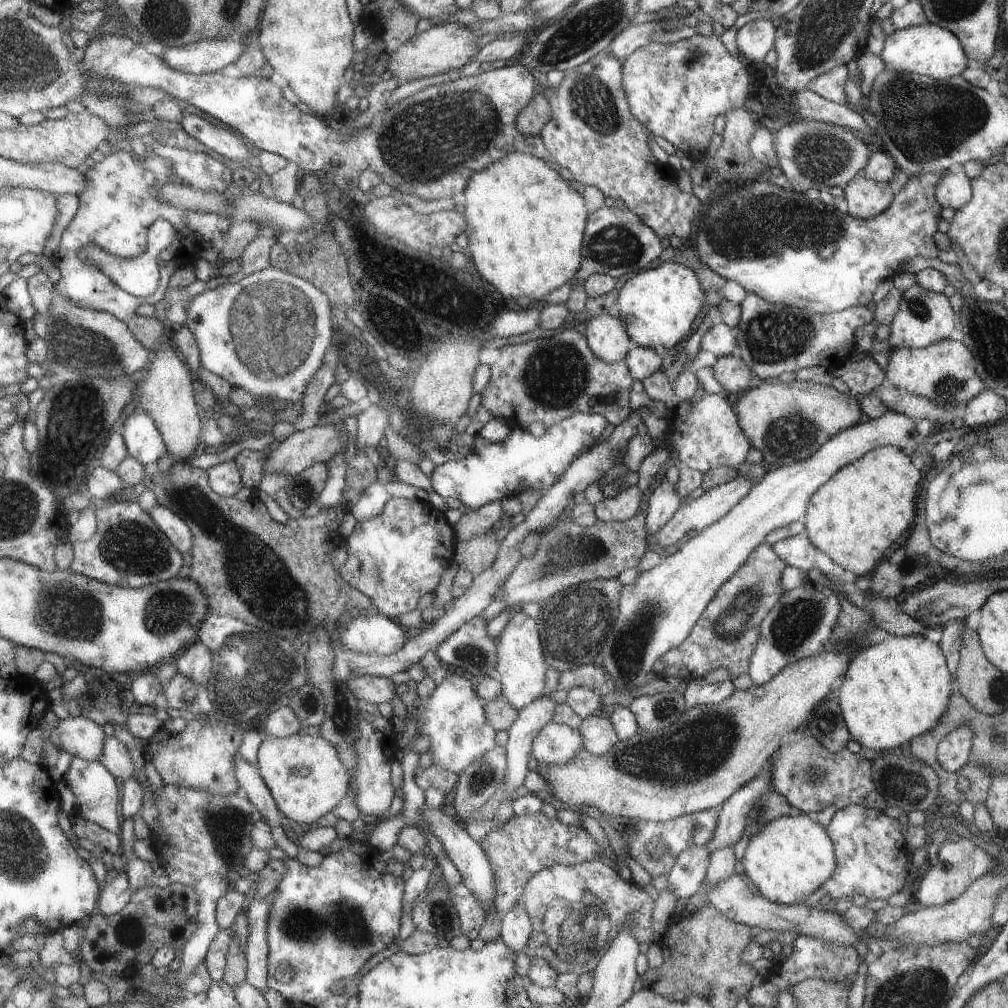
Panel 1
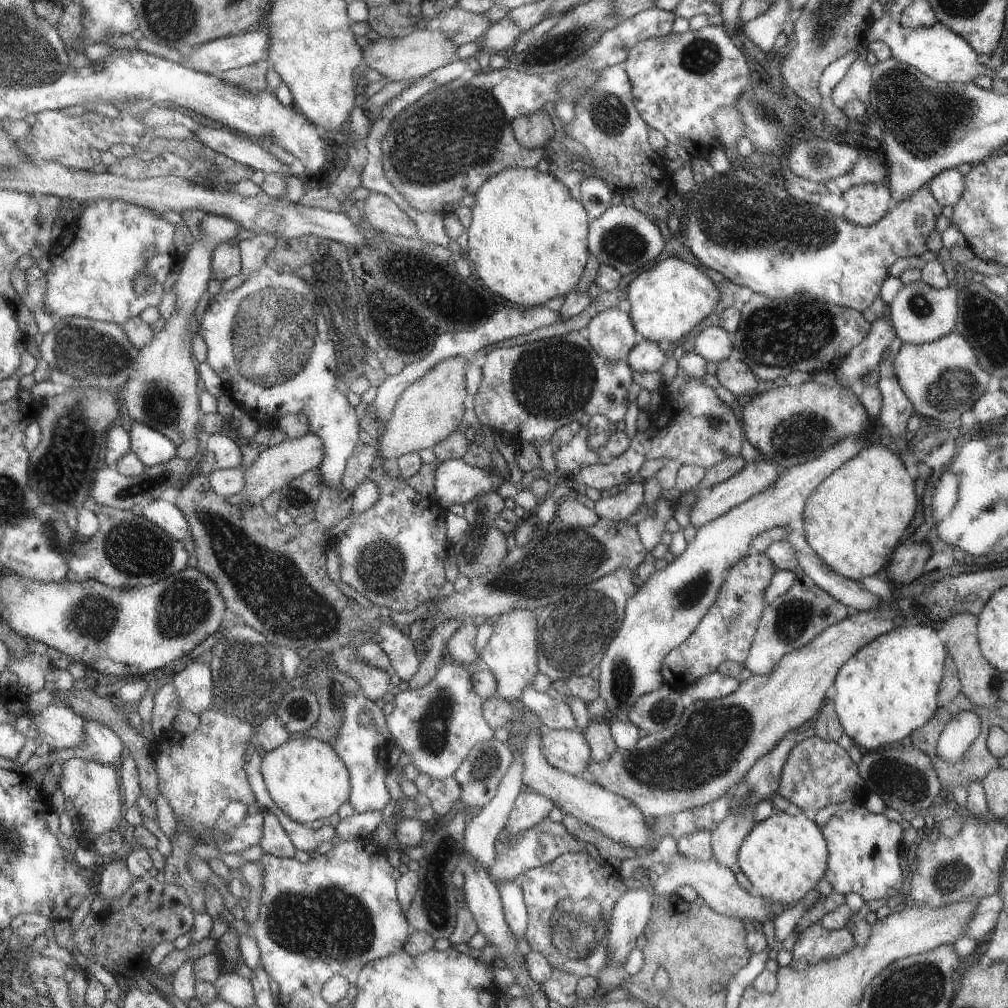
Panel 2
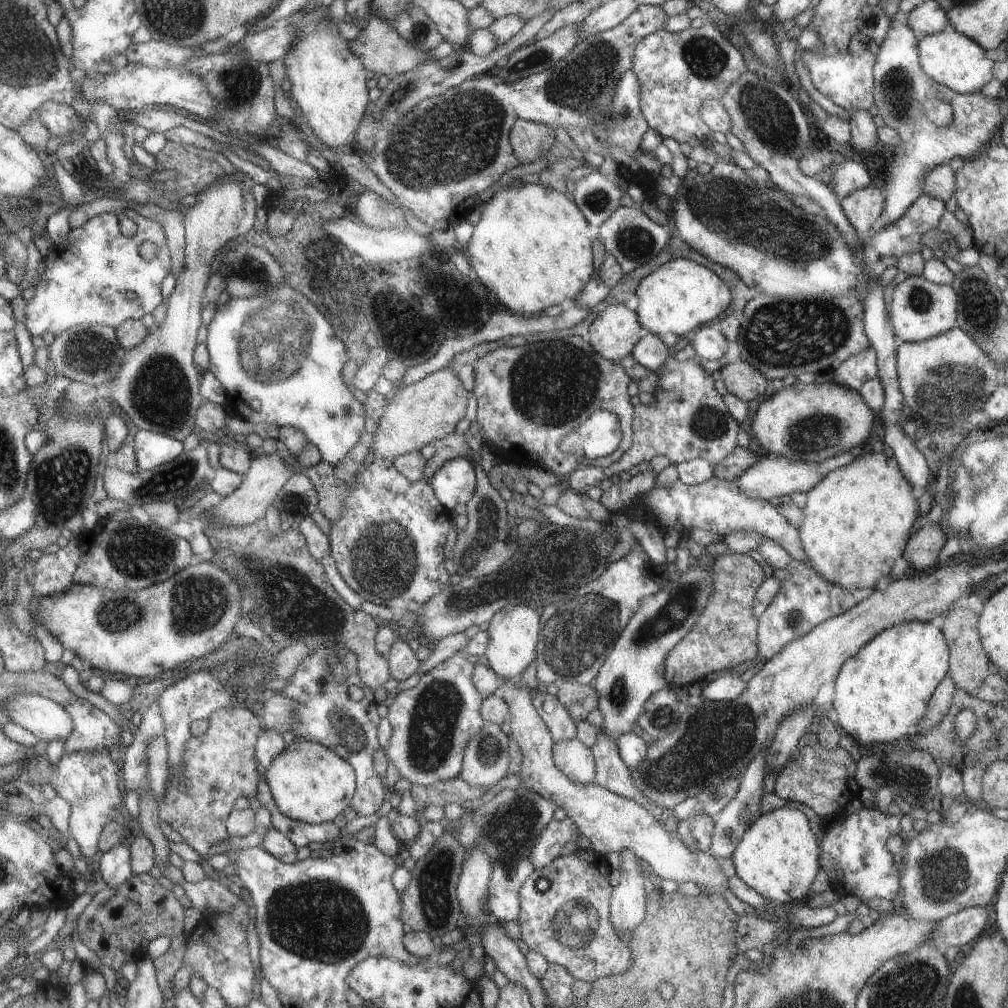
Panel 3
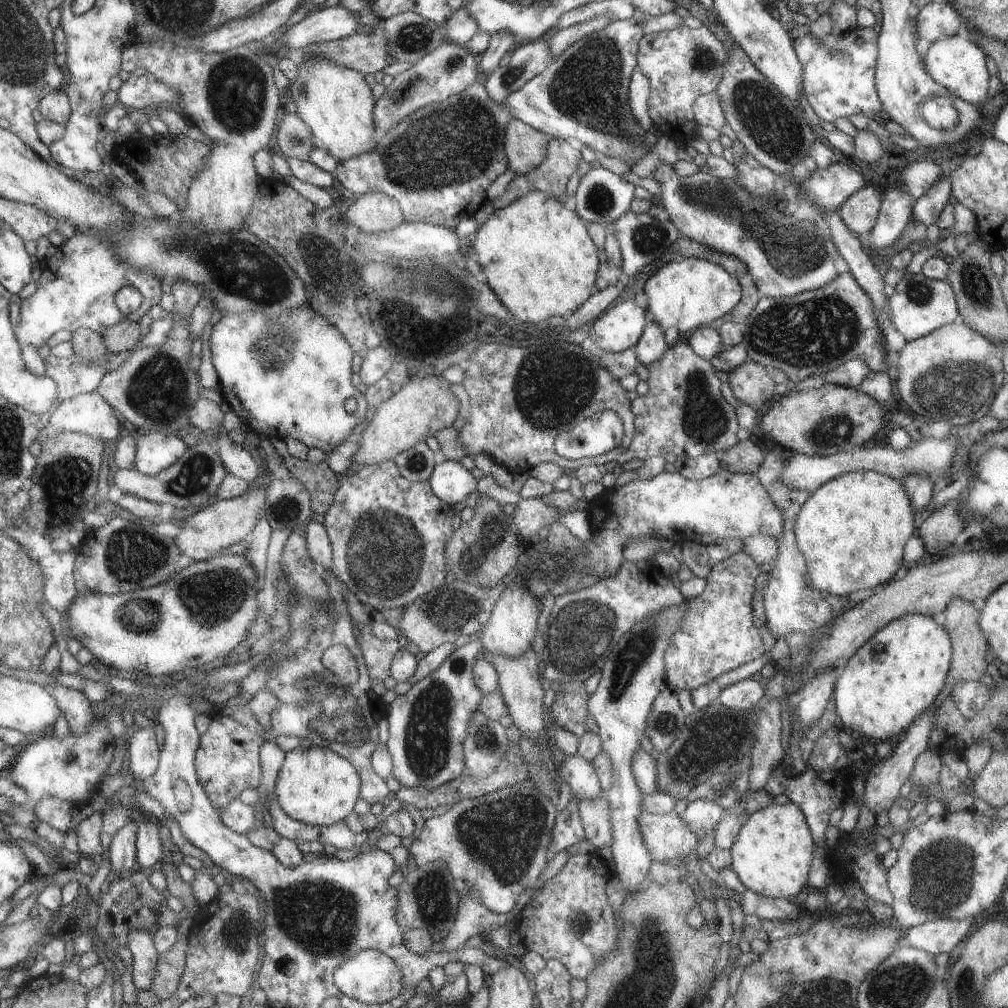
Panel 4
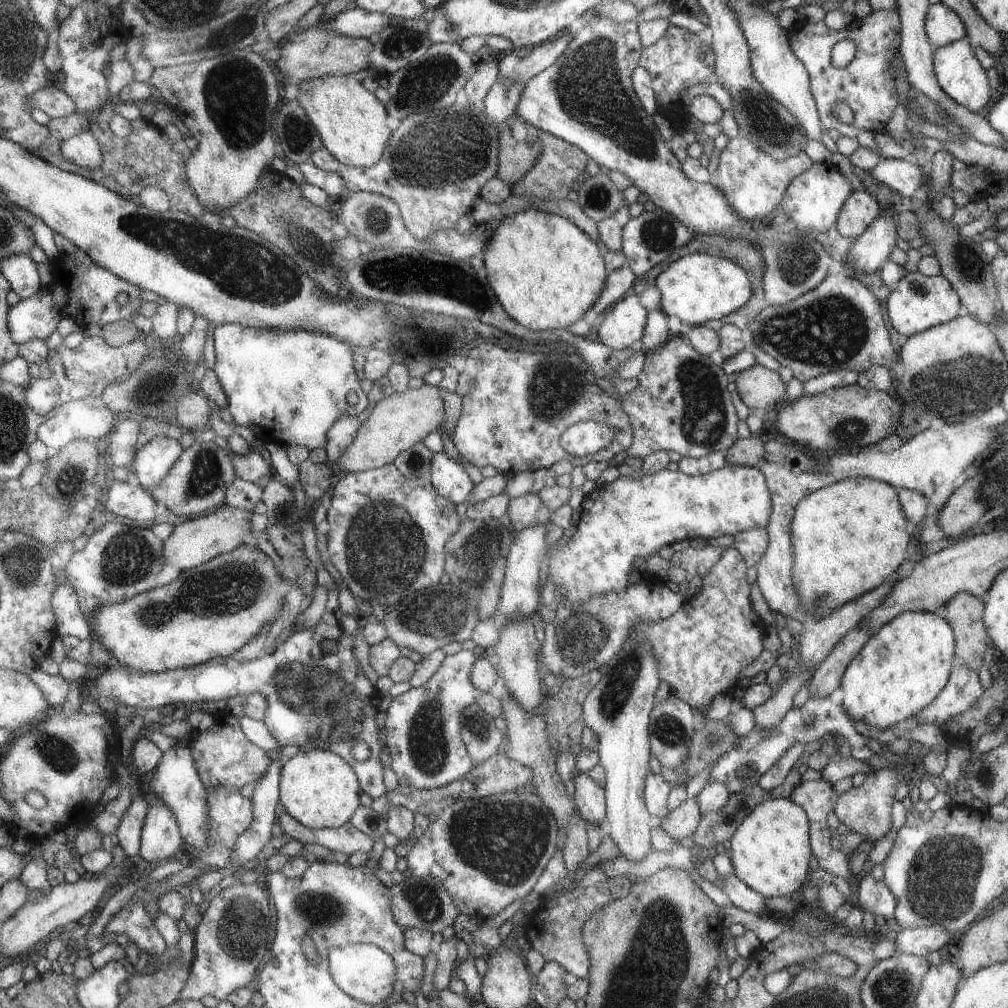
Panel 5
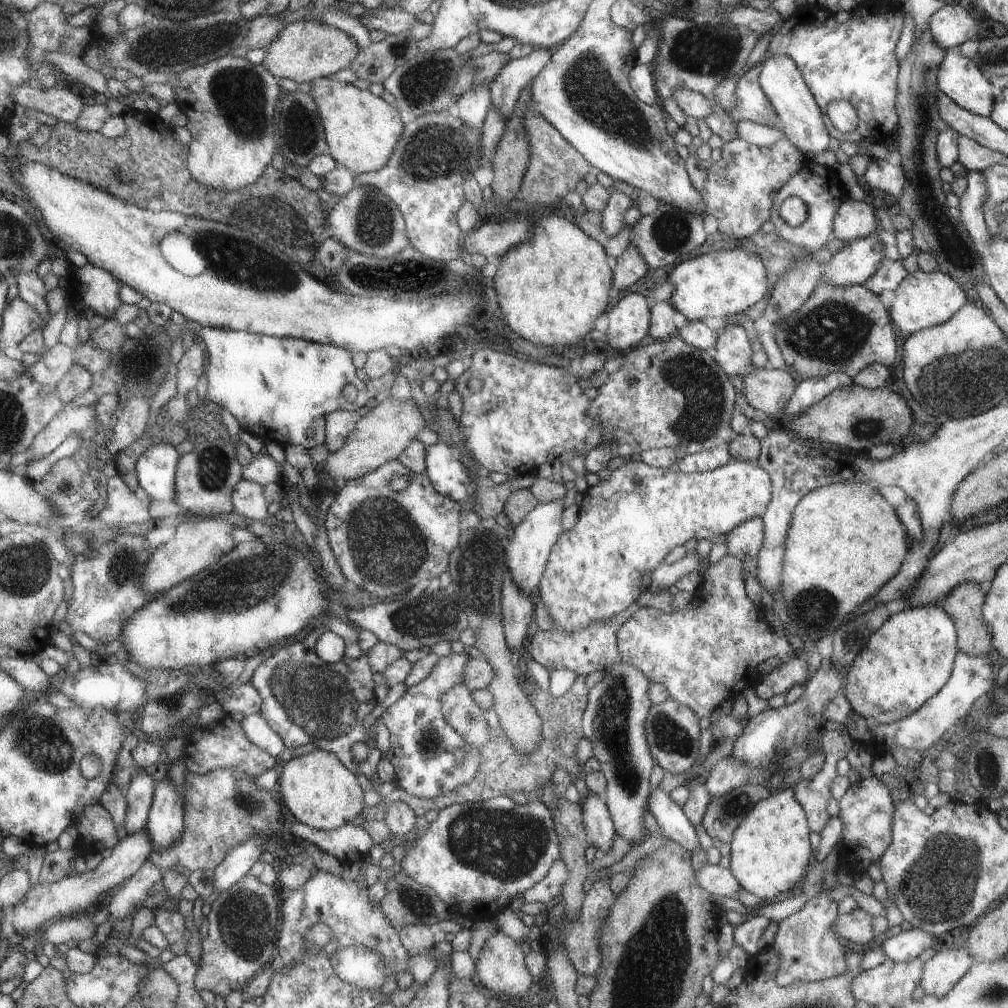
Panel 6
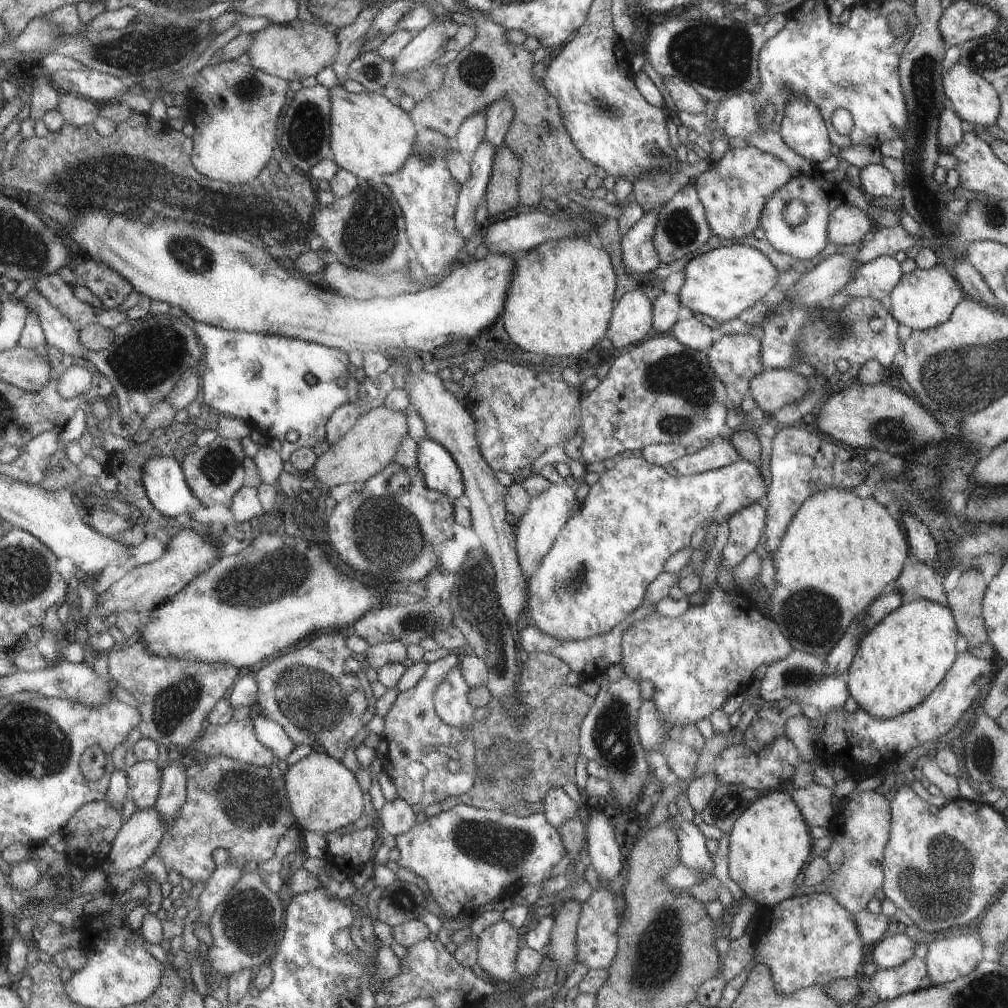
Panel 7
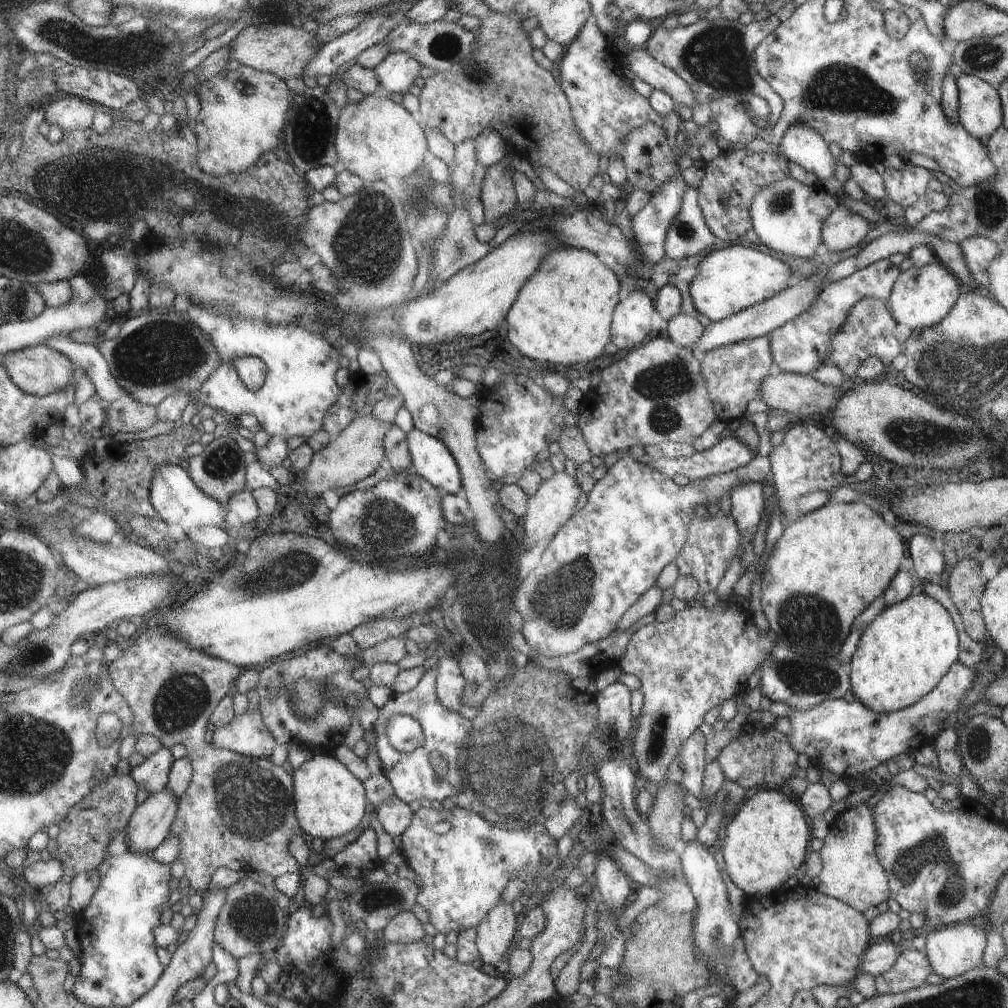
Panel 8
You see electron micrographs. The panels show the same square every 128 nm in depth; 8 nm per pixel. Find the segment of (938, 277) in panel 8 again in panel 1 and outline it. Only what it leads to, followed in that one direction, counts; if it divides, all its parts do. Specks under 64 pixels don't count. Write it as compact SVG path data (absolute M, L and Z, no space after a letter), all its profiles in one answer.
M917 283L902 292L898 311L890 324L890 337L886 341L892 348L923 348L948 339L951 333L958 331L957 317L955 317L948 296L945 296L943 292L925 290Z

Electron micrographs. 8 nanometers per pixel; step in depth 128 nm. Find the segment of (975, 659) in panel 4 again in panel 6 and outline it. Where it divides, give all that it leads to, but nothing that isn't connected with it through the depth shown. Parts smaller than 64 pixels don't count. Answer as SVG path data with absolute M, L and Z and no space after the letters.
M963 583L939 604L954 622L957 648L972 657L988 656L992 650L990 632L982 619L984 594L978 585Z

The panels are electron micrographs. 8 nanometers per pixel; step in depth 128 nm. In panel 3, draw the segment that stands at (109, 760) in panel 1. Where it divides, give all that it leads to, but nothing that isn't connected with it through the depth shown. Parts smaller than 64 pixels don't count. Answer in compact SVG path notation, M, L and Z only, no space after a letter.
M77 698L65 708L73 716L76 728L72 737L66 742L63 756L105 749L110 749L115 756L116 752L125 751L129 736L122 732L110 714L106 714L104 710L100 710L98 706L94 706L90 700L84 698Z

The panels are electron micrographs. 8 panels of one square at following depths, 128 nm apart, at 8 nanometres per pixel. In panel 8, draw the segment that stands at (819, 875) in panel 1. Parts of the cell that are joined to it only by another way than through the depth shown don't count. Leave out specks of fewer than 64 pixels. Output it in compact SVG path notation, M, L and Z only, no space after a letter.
M758 788L749 793L746 802L739 811L725 822L726 838L721 842L721 850L725 860L728 878L743 890L750 898L753 896L766 896L774 891L781 890L781 886L795 876L806 858L808 842L812 837L811 821L803 811L795 797L788 797L781 790L768 790Z

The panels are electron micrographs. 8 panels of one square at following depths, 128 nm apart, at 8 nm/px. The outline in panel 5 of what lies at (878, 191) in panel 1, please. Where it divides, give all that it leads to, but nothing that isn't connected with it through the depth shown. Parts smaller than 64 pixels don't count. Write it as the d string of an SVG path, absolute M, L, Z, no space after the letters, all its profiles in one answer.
M863 188L853 191L844 202L834 225L840 236L856 239L882 214L878 202Z

